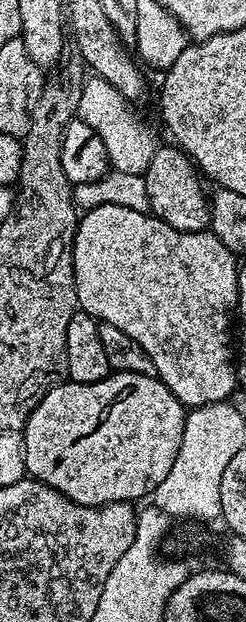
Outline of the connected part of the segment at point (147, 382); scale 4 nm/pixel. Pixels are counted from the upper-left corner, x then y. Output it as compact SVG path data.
M110 372L102 381L96 381L90 385L84 385L78 381L66 380L55 386L47 396L35 407L35 411L27 419L23 430L25 443L25 472L34 481L42 481L44 485L50 485L60 490L65 497L71 498L81 505L106 505L112 501L127 501L137 503L140 497L148 498L167 479L171 467L175 467L175 457L179 455L179 447L183 443L183 431L185 430L186 406L181 404L179 398L161 382L161 378L147 373L119 373Z

